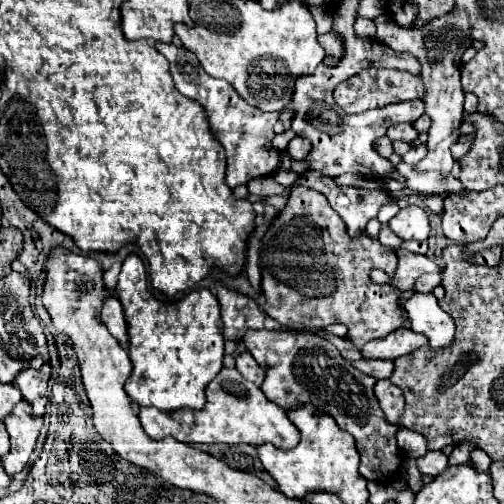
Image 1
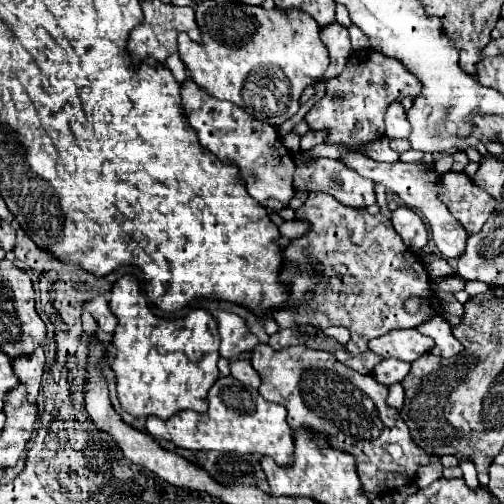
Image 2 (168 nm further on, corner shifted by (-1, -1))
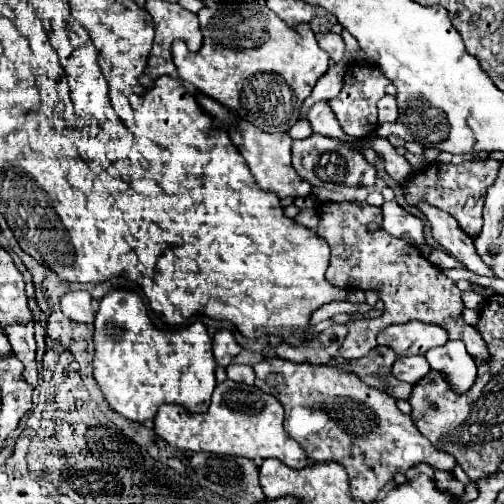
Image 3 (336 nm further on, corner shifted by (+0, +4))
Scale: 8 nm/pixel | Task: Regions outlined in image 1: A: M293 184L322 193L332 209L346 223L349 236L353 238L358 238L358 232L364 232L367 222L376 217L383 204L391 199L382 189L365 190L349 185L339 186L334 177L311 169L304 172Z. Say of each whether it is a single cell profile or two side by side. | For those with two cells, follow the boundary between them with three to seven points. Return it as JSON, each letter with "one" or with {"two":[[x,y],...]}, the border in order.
{"A":"one"}

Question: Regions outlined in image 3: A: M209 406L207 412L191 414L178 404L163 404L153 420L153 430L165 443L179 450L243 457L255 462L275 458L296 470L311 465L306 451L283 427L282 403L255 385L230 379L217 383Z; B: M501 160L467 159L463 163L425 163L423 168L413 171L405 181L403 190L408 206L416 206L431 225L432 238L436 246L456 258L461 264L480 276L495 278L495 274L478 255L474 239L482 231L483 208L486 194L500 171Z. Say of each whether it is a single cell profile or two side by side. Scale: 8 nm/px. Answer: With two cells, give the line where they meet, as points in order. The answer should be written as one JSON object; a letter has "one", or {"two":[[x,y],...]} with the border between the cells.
{"A":"one","B":{"two":[[416,206],[424,202],[442,209],[451,215],[455,222],[473,239]]}}

